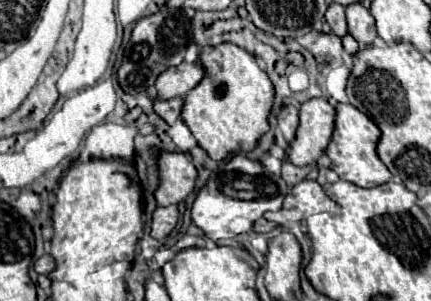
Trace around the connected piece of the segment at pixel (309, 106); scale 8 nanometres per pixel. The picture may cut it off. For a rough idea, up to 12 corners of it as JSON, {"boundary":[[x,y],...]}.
{"boundary":[[324,98],[300,108],[290,162],[316,162],[332,138],[336,108]]}

